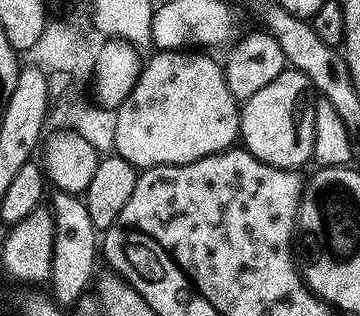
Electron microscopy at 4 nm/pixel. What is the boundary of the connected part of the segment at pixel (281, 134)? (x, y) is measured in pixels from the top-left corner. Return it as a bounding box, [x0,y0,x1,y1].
[239,67,314,170]

